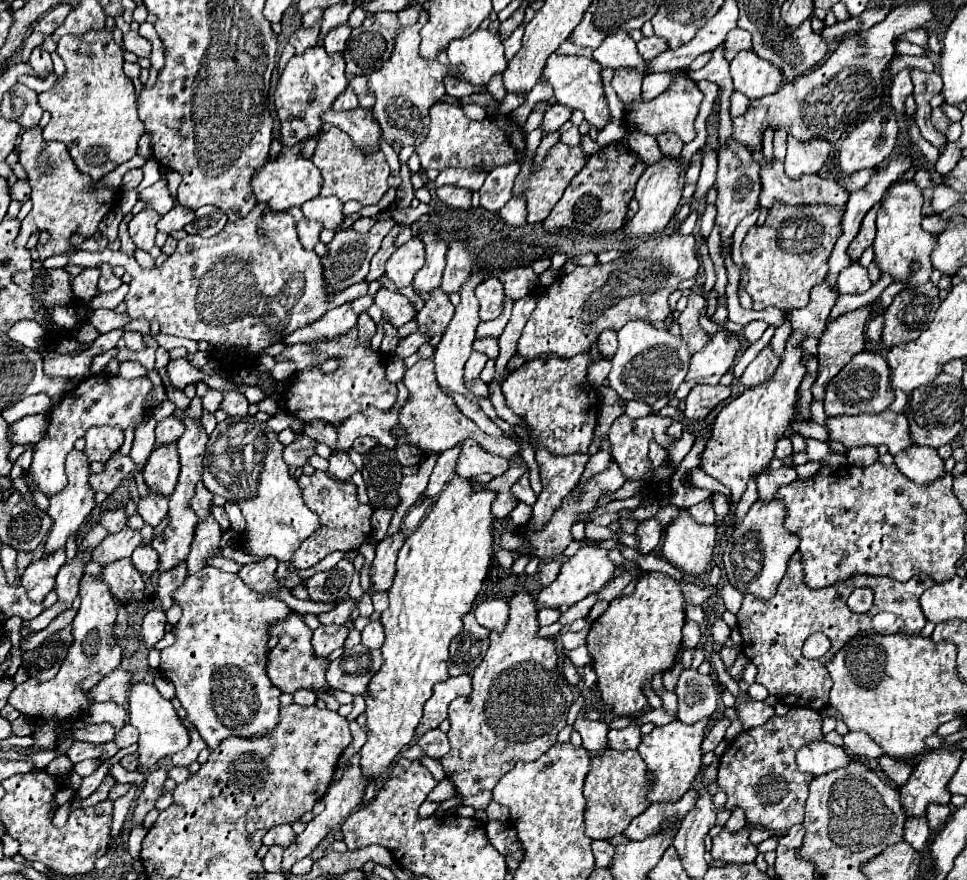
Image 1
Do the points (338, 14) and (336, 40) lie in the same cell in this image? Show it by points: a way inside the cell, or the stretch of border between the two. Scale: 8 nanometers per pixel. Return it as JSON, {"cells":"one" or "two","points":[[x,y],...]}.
{"cells":"two","points":[[323,46],[325,37],[327,37],[327,35],[333,29],[339,28],[341,25],[347,24]]}

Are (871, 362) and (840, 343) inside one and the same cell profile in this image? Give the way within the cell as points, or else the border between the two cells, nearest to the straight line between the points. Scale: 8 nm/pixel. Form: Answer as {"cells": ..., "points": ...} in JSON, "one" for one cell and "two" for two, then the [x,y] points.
{"cells":"two","points":[[823,401],[825,389],[829,381],[835,375],[838,375],[839,371],[846,367],[861,351],[865,350]]}

